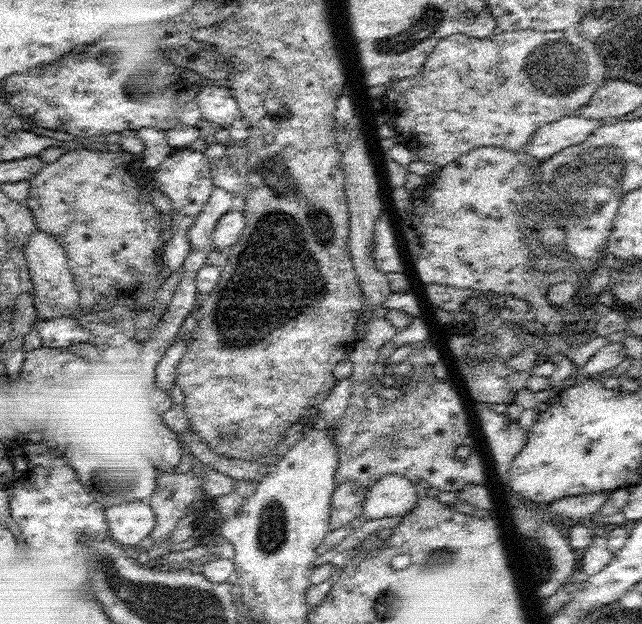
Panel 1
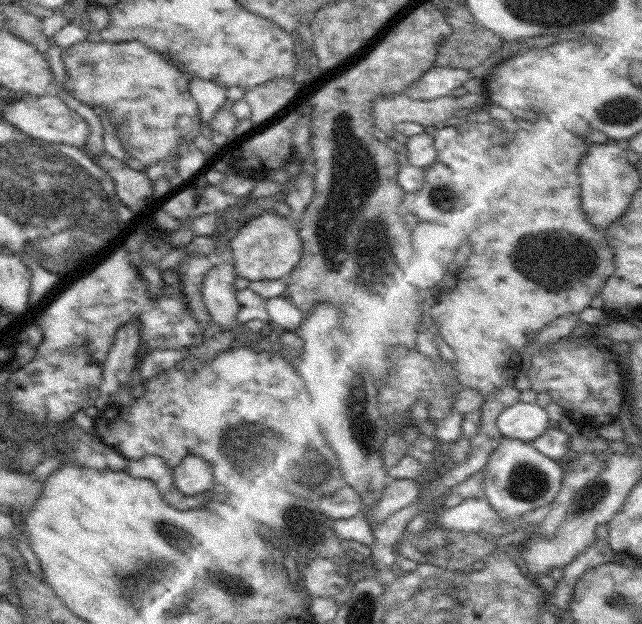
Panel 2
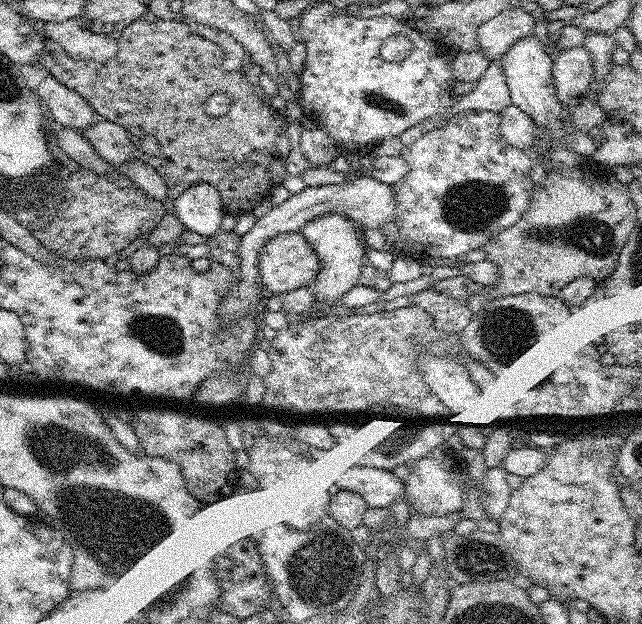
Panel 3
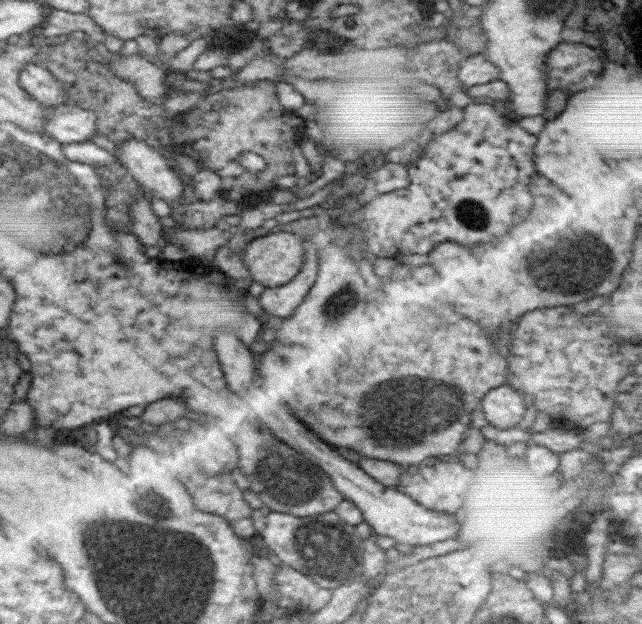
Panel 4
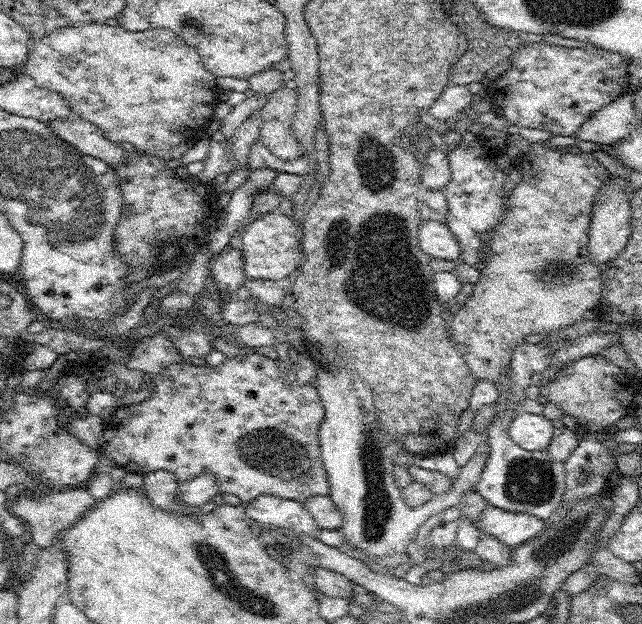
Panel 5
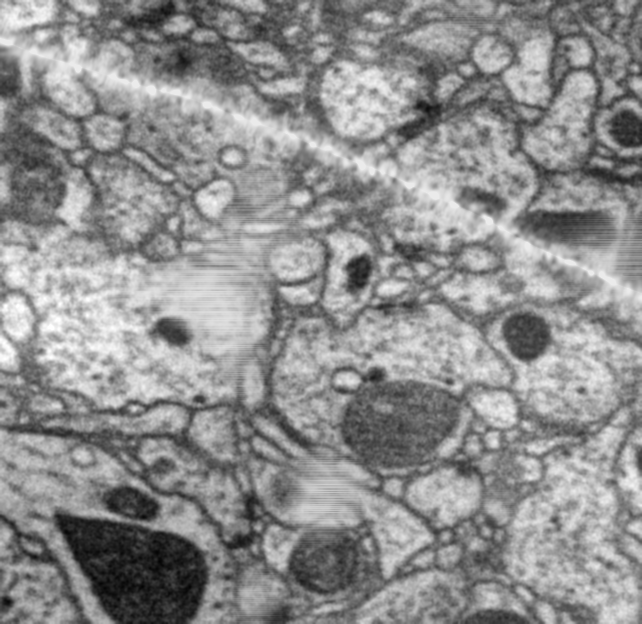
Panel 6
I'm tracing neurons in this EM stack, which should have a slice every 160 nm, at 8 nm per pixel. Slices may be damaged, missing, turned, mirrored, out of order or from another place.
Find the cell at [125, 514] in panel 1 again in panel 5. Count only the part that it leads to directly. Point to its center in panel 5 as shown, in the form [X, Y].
[513, 528]

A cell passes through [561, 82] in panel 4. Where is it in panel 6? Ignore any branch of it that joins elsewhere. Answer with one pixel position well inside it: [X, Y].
[580, 53]

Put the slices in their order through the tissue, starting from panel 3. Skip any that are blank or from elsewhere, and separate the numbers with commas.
3, 6, 4, 2, 5, 1

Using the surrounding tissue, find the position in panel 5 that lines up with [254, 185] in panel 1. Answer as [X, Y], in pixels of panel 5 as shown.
[408, 191]

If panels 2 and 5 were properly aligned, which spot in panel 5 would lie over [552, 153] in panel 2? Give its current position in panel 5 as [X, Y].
[557, 168]

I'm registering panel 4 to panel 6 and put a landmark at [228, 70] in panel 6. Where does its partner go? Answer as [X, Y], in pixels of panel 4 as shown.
[227, 76]

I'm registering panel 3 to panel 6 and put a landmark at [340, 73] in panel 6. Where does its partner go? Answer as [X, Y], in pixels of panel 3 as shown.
[337, 67]

